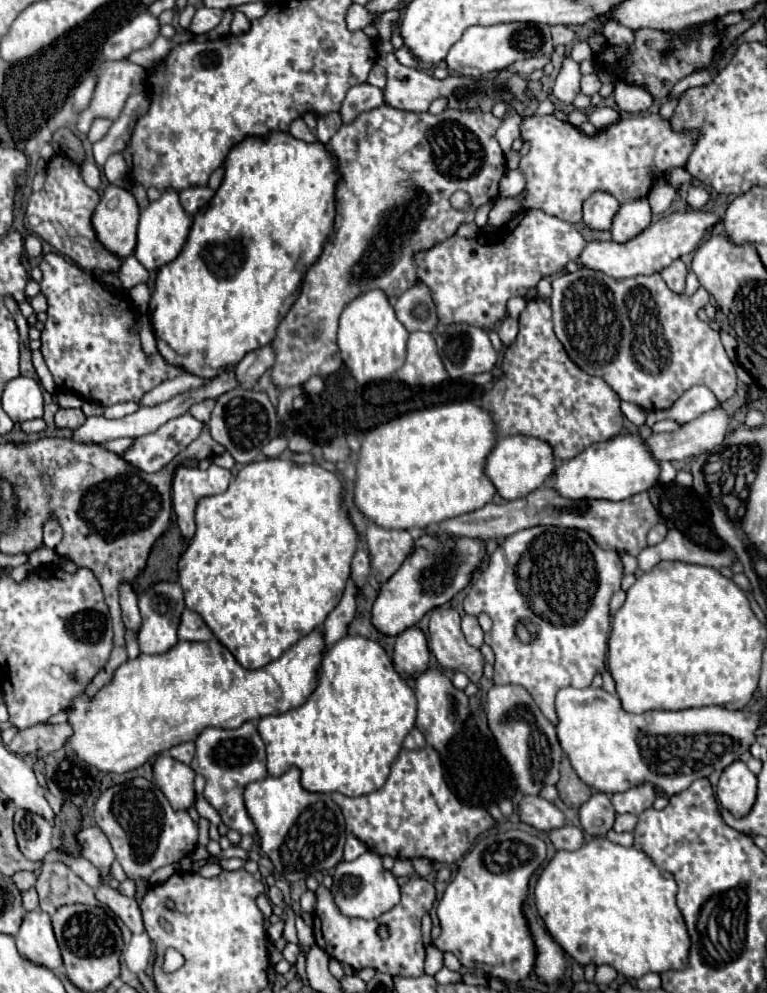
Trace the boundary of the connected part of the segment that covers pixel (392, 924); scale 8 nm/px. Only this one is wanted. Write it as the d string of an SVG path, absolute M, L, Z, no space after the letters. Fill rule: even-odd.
M411 877L405 885L401 885L401 901L387 913L383 913L379 919L355 919L347 917L339 911L335 905L333 893L319 885L317 891L317 905L313 913L313 933L317 945L333 959L351 965L355 971L361 971L365 967L373 967L381 973L389 975L403 975L403 977L417 977L423 973L423 961L425 961L425 949L421 943L421 919L435 901L435 887L433 883L425 881L423 877ZM387 923L391 937L383 939L377 937L377 925Z

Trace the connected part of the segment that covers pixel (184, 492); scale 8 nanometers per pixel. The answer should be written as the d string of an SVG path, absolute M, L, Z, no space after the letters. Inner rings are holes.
M211 463L209 469L179 465L173 477L173 509L177 513L177 525L185 539L195 535L195 505L201 497L227 491L231 471Z

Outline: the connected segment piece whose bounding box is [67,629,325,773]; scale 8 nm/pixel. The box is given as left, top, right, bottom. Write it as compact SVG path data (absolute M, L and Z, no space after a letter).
M319 629L301 637L289 651L281 655L281 659L249 671L237 663L237 671L229 673L225 647L217 641L179 641L163 655L147 655L139 653L135 659L125 661L113 673L113 679L103 685L93 697L87 693L79 693L73 697L71 707L67 709L67 723L73 727L73 735L67 739L67 747L75 751L75 755L87 765L97 767L105 773L127 773L143 763L147 763L153 755L167 751L173 745L195 741L205 727L219 729L237 729L245 721L259 721L267 715L287 713L295 707L301 707L307 701L307 695L315 689L315 671L319 671L319 659L323 651L323 635Z

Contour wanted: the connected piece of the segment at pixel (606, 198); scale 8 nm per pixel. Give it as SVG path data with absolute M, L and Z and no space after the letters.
M595 191L583 201L583 223L591 229L609 229L617 209L619 201L613 195L605 191Z

